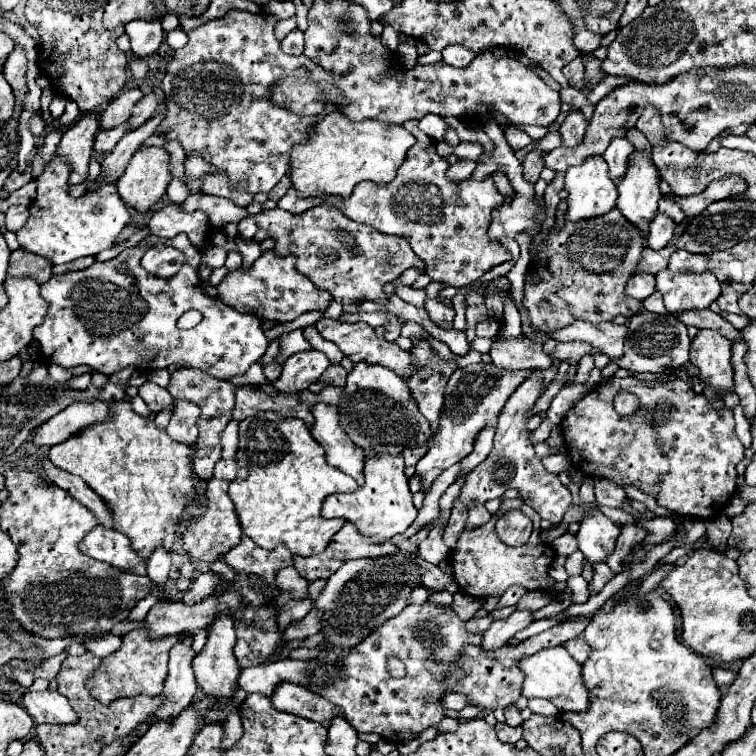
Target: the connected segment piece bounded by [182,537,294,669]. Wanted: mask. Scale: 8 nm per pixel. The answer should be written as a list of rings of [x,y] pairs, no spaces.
[[[242,537],[242,543],[238,547],[234,547],[232,551],[228,551],[224,555],[224,561],[238,573],[238,577],[234,581],[228,583],[220,575],[210,575],[208,577],[208,573],[200,573],[196,577],[196,581],[192,583],[192,589],[184,593],[182,601],[186,605],[196,605],[196,603],[204,601],[210,595],[218,595],[218,593],[226,593],[226,591],[240,591],[240,597],[244,601],[244,609],[240,609],[240,611],[236,611],[232,615],[234,629],[236,629],[236,635],[238,635],[238,641],[236,641],[236,647],[234,647],[234,655],[236,655],[238,665],[242,669],[246,669],[250,665],[266,663],[276,653],[276,649],[278,649],[278,645],[282,641],[282,633],[278,629],[276,615],[274,615],[274,611],[270,611],[266,607],[278,595],[276,573],[282,567],[294,565],[292,553],[286,547],[282,547],[282,545],[278,545],[274,551],[266,551],[266,549],[258,547],[252,539]]]

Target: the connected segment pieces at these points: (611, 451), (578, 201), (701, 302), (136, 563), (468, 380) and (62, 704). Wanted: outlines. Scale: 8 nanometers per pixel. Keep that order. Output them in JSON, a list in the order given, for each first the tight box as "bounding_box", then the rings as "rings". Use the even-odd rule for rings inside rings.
[{"bounding_box":[560,377,744,519],"rings":[[[636,377],[608,379],[608,381],[604,381],[600,387],[588,391],[588,393],[566,413],[566,417],[562,419],[560,427],[562,427],[562,433],[564,433],[564,445],[566,445],[566,449],[568,449],[568,455],[570,455],[574,467],[582,469],[586,475],[590,475],[590,477],[594,477],[594,479],[608,479],[608,481],[612,481],[612,483],[616,483],[616,485],[620,485],[620,487],[634,485],[634,487],[638,487],[640,491],[644,491],[644,493],[648,493],[648,495],[654,495],[656,501],[658,501],[658,505],[662,505],[662,507],[666,507],[666,509],[670,509],[670,511],[674,511],[674,513],[678,513],[678,515],[696,517],[696,519],[712,519],[712,517],[716,517],[716,515],[720,515],[720,513],[724,511],[724,507],[728,505],[728,501],[732,499],[732,495],[734,495],[734,491],[736,491],[736,477],[738,477],[738,475],[736,475],[736,463],[744,459],[744,445],[740,443],[740,439],[738,439],[736,433],[734,433],[734,417],[732,417],[732,411],[726,409],[726,407],[720,409],[720,411],[714,411],[712,403],[710,403],[704,395],[694,393],[694,391],[688,387],[688,383],[684,383],[684,381],[680,381],[680,379],[676,379],[676,381],[672,381],[672,383],[660,383],[660,381],[650,381],[650,383],[648,383],[648,381],[638,381]],[[618,391],[630,391],[630,393],[634,393],[634,395],[640,399],[640,409],[634,413],[634,417],[620,417],[620,415],[614,411],[612,399],[616,397]]]},{"bounding_box":[564,157,618,221],"rings":[[[590,157],[580,167],[570,167],[564,189],[568,191],[568,221],[594,219],[616,207],[618,191],[602,157]]]},{"bounding_box":[656,271,720,313],"rings":[[[660,271],[656,275],[656,289],[664,297],[664,307],[672,313],[684,313],[692,309],[708,309],[720,295],[720,283],[706,271],[702,275],[676,275]]]},{"bounding_box":[78,525,146,575],"rings":[[[96,525],[86,537],[78,543],[78,549],[98,561],[106,561],[118,569],[146,575],[146,561],[130,549],[130,541],[112,529]]]},{"bounding_box":[416,363,530,491],"rings":[[[494,363],[468,365],[452,373],[444,391],[444,407],[438,421],[438,431],[428,439],[428,451],[416,463],[416,473],[422,477],[422,491],[428,491],[434,479],[444,469],[458,463],[462,457],[466,457],[472,451],[474,441],[478,439],[482,429],[496,425],[506,399],[516,391],[516,387],[526,377],[530,377],[528,369],[504,371],[502,367],[496,367]]]},{"bounding_box":[22,691,78,723],"rings":[[[58,691],[26,693],[22,697],[24,709],[34,717],[36,723],[76,723],[78,715],[72,711],[68,699]]]}]

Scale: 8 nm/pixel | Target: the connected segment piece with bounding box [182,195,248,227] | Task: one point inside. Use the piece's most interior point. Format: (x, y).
(220, 212)

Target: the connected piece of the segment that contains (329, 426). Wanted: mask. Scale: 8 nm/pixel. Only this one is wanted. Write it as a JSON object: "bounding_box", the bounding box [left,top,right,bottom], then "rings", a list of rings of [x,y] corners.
{"bounding_box":[310,403,364,485],"rings":[[[318,403],[312,407],[314,427],[310,433],[326,451],[326,463],[352,475],[358,485],[364,483],[364,451],[350,441],[338,423],[338,409]]]}

